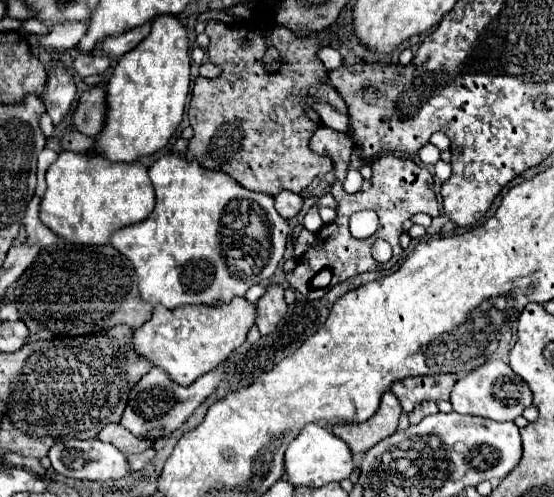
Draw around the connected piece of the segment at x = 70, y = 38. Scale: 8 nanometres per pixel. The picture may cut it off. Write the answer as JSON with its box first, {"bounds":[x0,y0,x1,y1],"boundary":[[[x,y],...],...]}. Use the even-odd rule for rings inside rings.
{"bounds":[27,22,85,50],"boundary":[[[61,22],[55,24],[53,30],[47,36],[27,36],[27,42],[31,46],[53,46],[53,48],[61,48],[61,50],[69,50],[75,48],[79,44],[79,40],[85,34],[85,22]]]}

